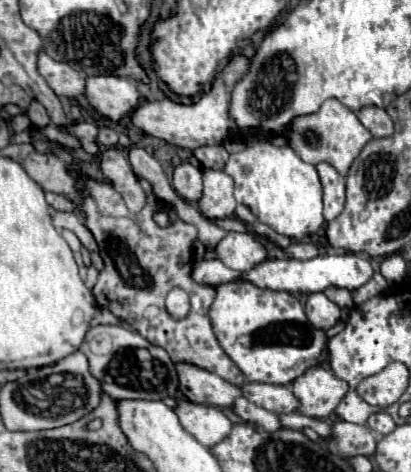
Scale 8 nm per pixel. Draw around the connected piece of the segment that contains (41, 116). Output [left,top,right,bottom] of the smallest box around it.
[26,101,50,129]

